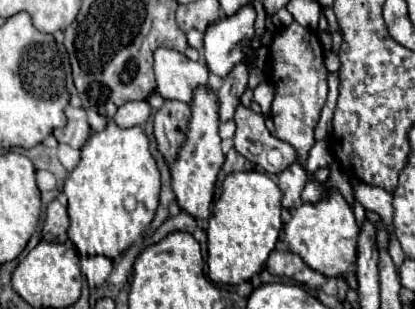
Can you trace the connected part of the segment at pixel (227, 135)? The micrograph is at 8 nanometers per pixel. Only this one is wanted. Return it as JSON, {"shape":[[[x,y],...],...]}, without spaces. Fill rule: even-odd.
{"shape":[[[233,120],[221,123],[219,135],[222,139],[222,151],[226,154],[233,147],[233,137],[236,131],[236,124]]]}

